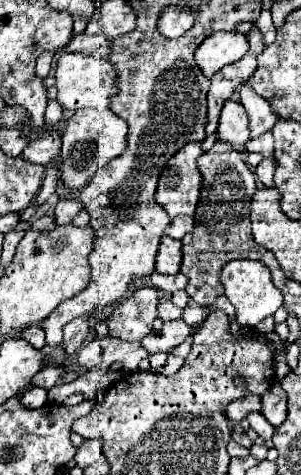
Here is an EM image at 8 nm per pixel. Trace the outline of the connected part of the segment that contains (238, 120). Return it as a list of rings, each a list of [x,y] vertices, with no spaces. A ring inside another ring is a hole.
[[[234,100],[224,102],[216,134],[218,134],[218,140],[228,142],[232,148],[242,148],[250,140],[248,116],[240,102],[234,102]]]

